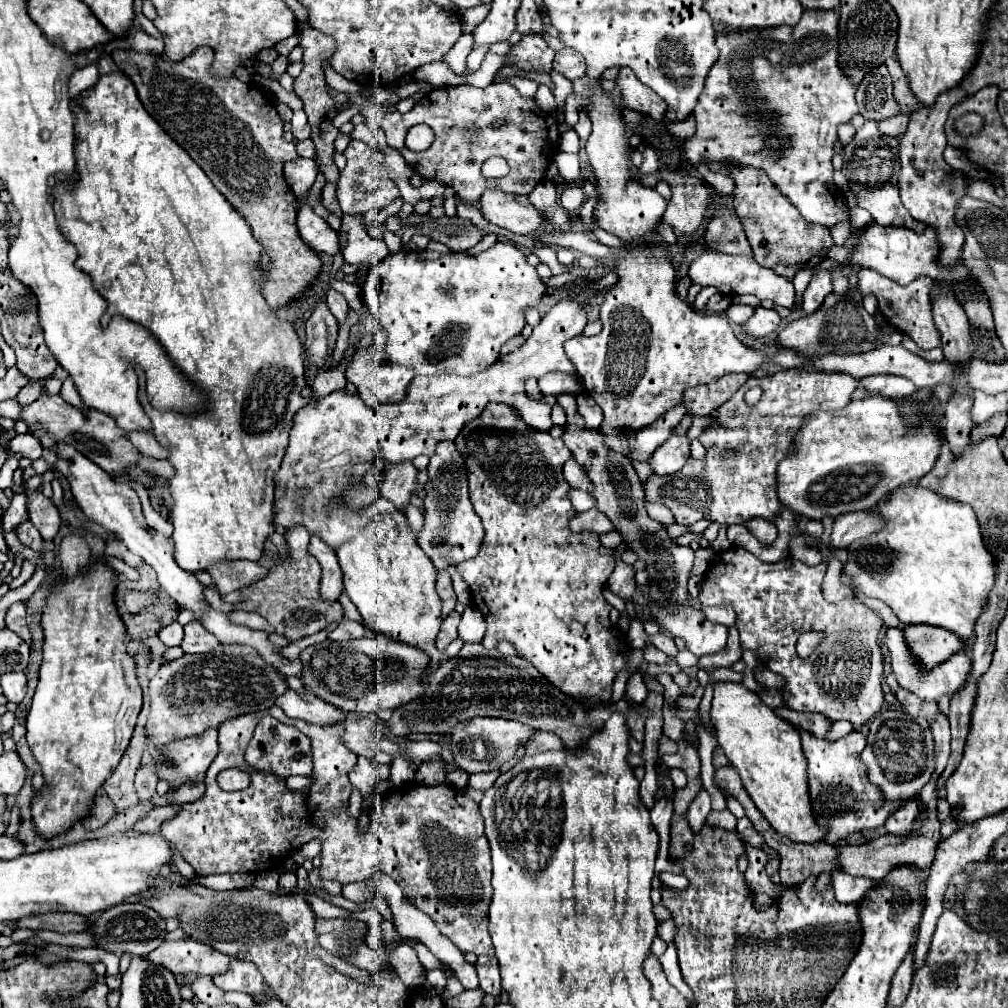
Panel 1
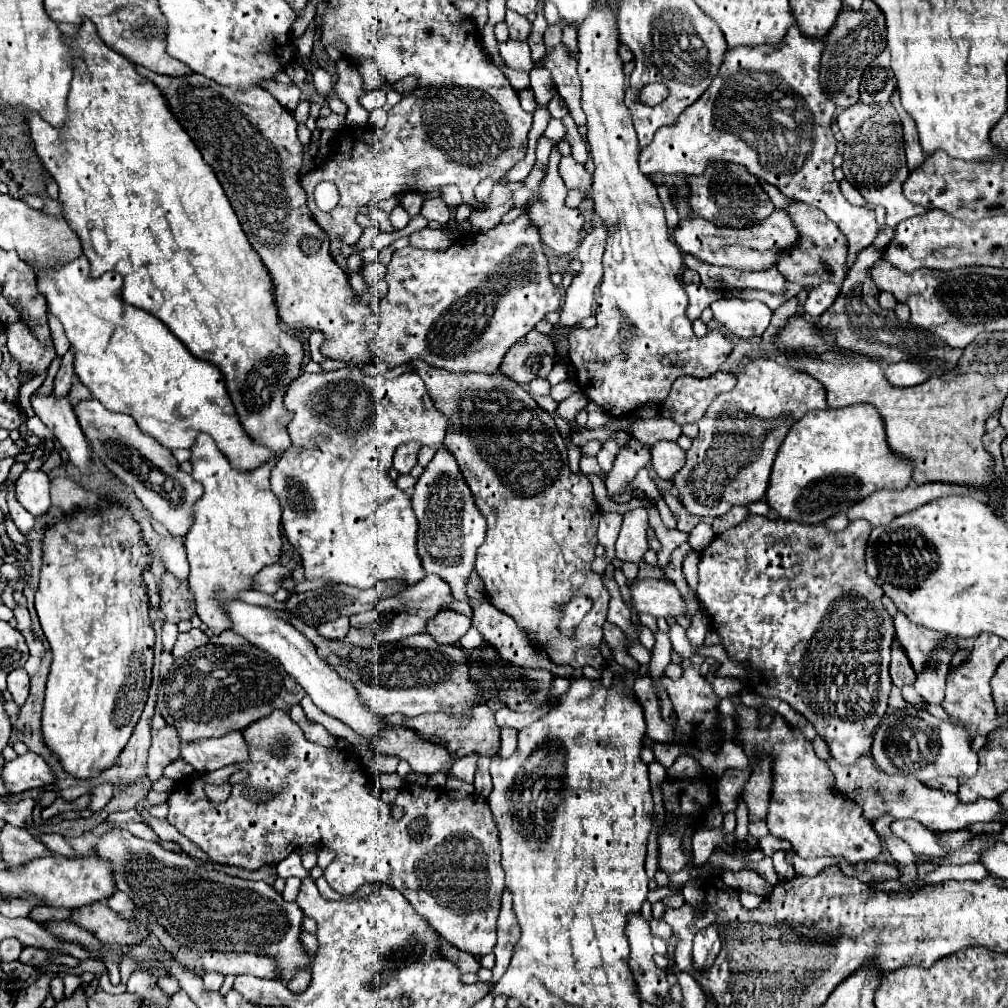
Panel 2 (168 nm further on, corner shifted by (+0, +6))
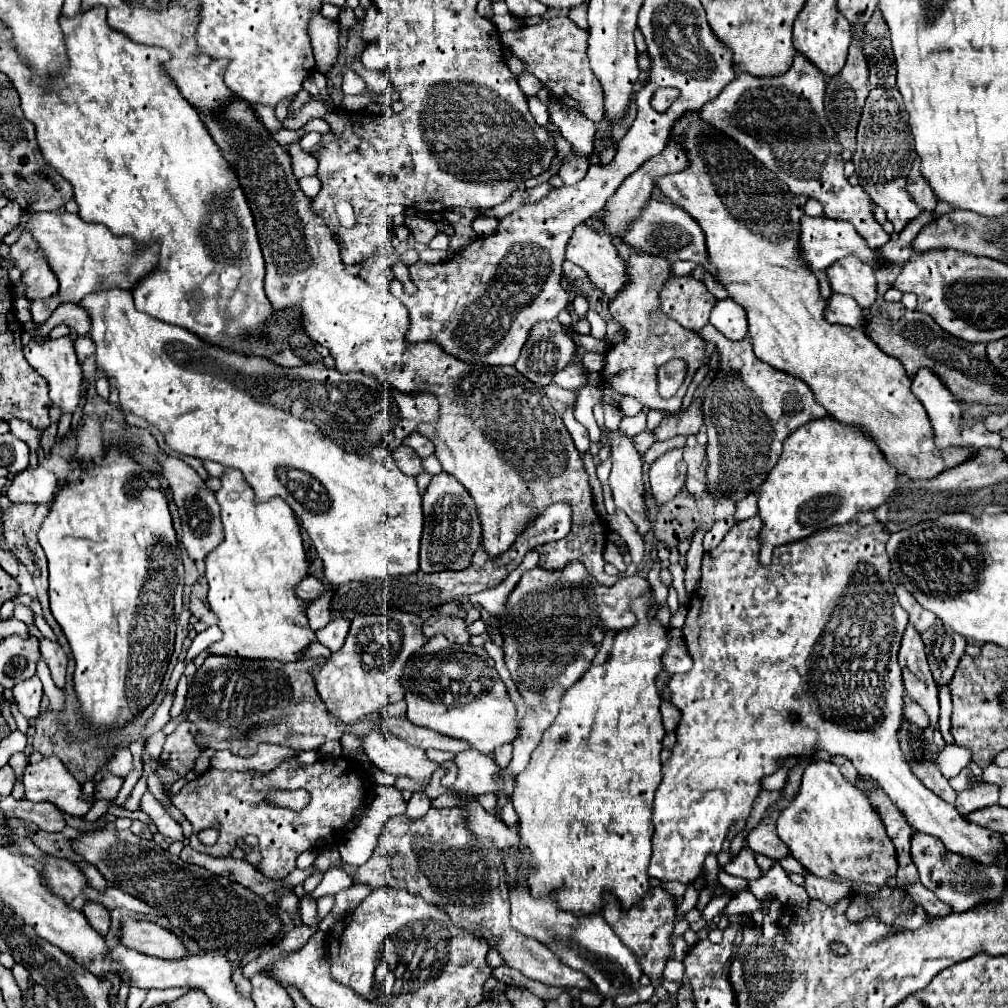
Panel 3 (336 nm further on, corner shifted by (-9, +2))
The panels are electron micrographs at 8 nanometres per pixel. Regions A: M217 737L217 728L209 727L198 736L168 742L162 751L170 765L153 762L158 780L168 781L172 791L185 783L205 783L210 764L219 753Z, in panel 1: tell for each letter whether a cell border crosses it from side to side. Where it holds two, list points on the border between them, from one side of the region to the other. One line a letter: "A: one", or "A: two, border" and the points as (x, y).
A: one

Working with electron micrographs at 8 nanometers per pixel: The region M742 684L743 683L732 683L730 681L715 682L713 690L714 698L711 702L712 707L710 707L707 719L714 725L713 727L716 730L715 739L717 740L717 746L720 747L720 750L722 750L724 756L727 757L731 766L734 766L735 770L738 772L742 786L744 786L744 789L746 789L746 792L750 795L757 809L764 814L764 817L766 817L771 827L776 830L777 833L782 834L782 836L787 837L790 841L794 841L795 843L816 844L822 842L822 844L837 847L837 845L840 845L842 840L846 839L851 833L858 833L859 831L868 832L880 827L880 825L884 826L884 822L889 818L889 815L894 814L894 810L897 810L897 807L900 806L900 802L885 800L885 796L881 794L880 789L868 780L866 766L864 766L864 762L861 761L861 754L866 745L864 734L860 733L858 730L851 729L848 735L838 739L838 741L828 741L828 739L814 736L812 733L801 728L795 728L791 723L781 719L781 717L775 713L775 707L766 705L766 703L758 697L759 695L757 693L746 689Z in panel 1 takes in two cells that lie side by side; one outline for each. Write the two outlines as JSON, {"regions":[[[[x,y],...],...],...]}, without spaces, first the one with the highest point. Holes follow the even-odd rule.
{"regions":[[[[714,683],[714,698],[707,719],[716,730],[717,746],[738,772],[752,802],[777,833],[795,843],[819,843],[826,829],[818,826],[812,816],[807,762],[800,734],[795,726],[775,713],[775,707],[766,705],[757,693],[742,684]]],[[[797,728],[800,734],[802,752],[807,762],[807,783],[812,816],[816,824],[825,827],[822,844],[837,847],[851,833],[868,832],[884,826],[889,815],[900,806],[900,802],[885,800],[880,789],[868,780],[866,766],[861,761],[866,738],[858,730],[851,729],[848,735],[838,741],[828,741]]]]}

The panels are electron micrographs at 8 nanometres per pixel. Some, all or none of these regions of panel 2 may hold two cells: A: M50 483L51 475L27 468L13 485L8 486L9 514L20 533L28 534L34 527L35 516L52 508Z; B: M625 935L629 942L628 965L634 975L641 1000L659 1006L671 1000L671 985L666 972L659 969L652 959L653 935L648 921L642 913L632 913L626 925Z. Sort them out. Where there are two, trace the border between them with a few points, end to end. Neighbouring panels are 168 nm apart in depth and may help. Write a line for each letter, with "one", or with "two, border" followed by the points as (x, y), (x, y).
A: two, border (13, 485), (12, 492), (15, 499), (25, 510), (35, 515)
B: one

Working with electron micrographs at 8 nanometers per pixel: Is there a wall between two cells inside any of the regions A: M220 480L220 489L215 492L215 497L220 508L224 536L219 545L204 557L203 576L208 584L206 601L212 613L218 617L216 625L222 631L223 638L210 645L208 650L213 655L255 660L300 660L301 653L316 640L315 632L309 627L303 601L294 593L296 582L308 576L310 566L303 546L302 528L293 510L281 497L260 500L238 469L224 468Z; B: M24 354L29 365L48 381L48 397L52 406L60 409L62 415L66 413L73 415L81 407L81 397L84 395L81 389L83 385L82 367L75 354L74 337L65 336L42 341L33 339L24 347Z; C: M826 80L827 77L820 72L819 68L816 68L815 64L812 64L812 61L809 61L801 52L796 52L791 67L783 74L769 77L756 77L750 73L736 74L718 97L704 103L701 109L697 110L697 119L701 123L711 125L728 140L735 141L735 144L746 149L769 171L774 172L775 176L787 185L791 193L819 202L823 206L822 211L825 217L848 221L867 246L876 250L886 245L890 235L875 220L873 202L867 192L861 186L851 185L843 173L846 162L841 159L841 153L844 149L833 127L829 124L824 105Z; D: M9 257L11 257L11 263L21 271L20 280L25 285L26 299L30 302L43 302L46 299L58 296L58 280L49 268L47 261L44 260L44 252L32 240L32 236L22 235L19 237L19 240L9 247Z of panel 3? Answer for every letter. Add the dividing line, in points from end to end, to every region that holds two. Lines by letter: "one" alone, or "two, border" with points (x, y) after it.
A: one
B: one
C: one
D: one

